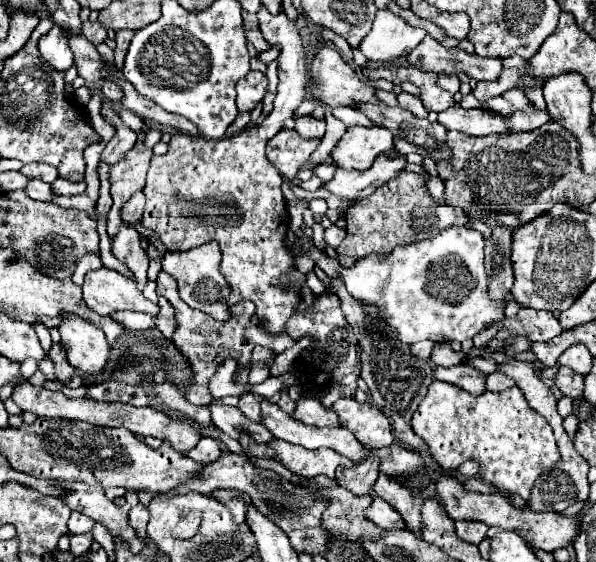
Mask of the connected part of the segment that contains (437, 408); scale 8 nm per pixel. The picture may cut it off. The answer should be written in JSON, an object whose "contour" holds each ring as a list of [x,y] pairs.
{"contour":[[[434,381],[414,413],[412,429],[424,439],[434,461],[446,473],[456,471],[468,459],[478,461],[478,475],[504,497],[518,495],[528,501],[540,473],[560,459],[550,423],[528,407],[518,387],[474,397],[460,391],[460,387]]]}

